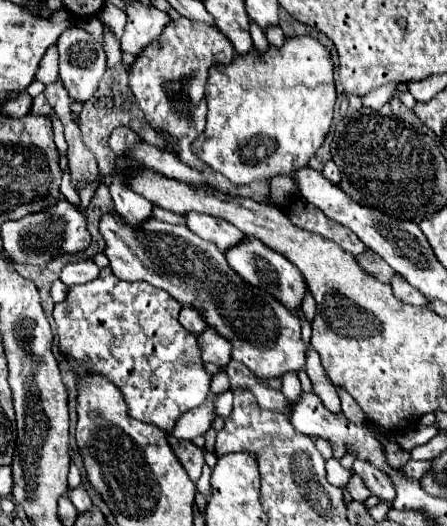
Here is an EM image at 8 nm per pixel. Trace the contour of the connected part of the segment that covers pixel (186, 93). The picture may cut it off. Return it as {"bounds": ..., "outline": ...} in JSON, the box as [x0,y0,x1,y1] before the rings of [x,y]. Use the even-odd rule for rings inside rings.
{"bounds":[129,17,233,171],"outline":[[[179,17],[177,21],[171,21],[131,65],[129,87],[147,123],[167,141],[167,145],[171,145],[169,151],[173,151],[177,159],[191,169],[201,171],[207,167],[193,153],[193,143],[205,131],[205,83],[209,67],[229,65],[233,53],[231,41],[219,29],[207,29],[207,25]]]}

